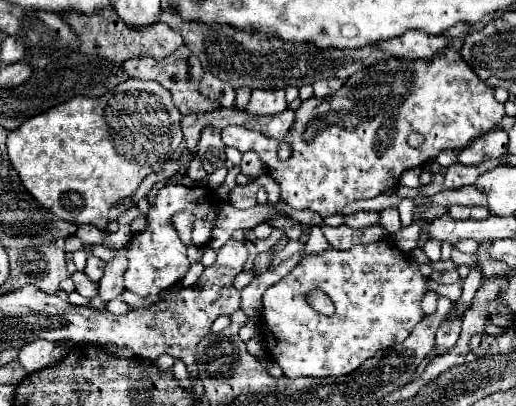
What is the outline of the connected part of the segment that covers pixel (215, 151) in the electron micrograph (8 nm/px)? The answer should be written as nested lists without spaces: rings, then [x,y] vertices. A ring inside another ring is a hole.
[[[203,128],[197,144],[197,158],[201,160],[207,174],[213,174],[225,166],[225,144],[217,128]]]

